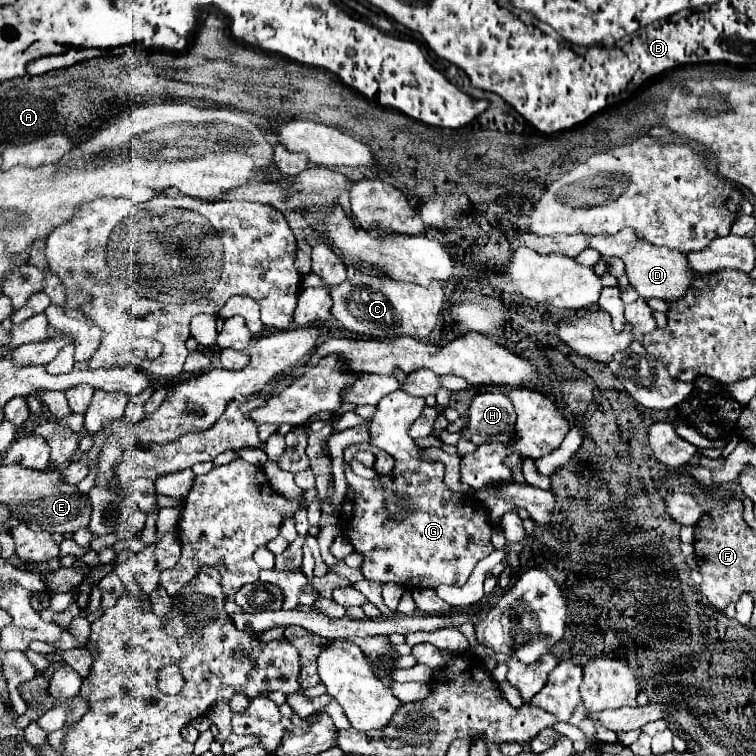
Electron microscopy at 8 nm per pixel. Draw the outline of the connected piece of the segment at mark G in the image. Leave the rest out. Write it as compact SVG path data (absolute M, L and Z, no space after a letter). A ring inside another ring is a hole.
M395 390L393 394L385 396L377 404L377 412L371 420L371 446L385 450L393 456L395 466L389 474L379 476L377 482L367 482L359 478L349 464L345 462L345 478L349 484L349 490L345 494L339 520L341 520L341 532L349 538L355 552L363 556L361 574L365 580L375 582L395 582L405 588L437 588L439 584L447 586L463 586L467 578L471 576L475 564L489 556L495 548L491 544L491 524L489 514L479 504L479 510L467 502L459 502L457 496L443 484L443 462L423 462L417 454L417 444L409 438L407 430L417 420L421 410L425 408L425 398L409 396L403 390ZM405 502L413 506L409 514L405 514Z

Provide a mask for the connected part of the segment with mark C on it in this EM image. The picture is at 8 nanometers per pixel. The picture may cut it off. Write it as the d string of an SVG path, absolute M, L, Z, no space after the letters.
M347 266L347 280L337 288L329 288L333 306L331 314L339 320L347 330L357 332L367 338L395 338L395 336L411 336L411 338L427 338L435 328L439 314L443 310L443 288L441 284L419 286L419 284L403 284L385 276L369 276L357 270L355 266Z

